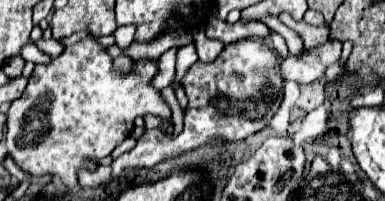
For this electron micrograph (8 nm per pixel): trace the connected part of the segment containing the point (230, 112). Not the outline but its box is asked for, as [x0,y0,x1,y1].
[112,16,282,178]

